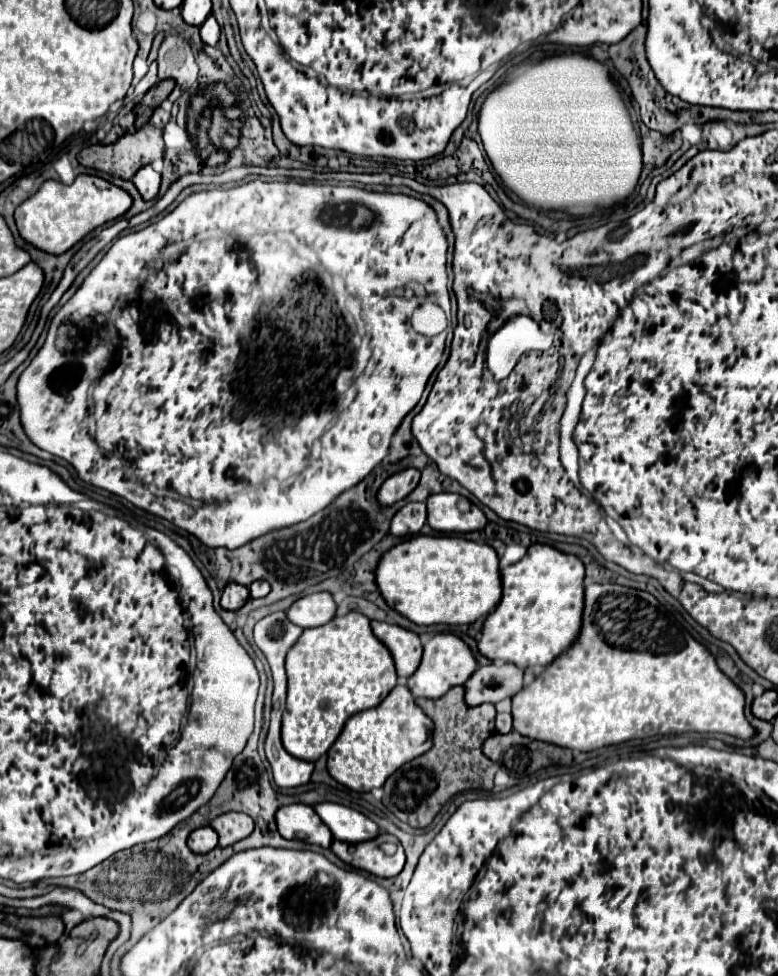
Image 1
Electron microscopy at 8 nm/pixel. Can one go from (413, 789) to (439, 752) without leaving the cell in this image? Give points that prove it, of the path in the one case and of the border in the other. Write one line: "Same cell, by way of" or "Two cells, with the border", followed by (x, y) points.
Same cell, by way of (433, 775)

